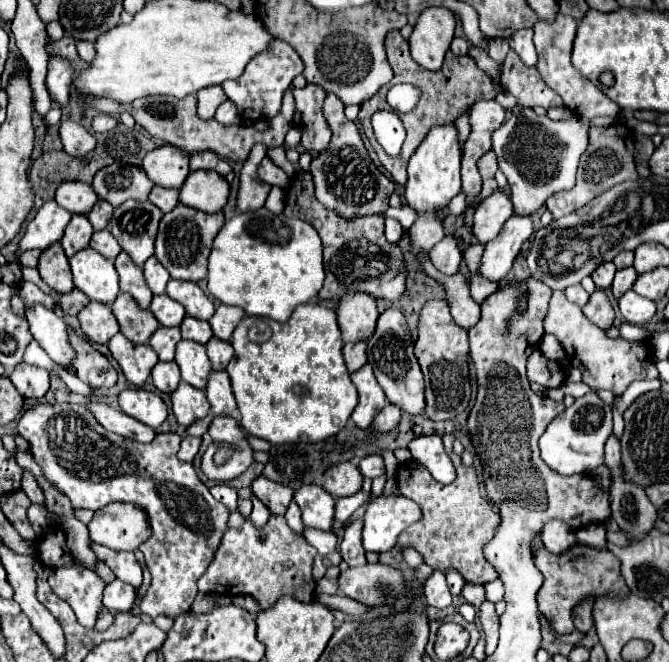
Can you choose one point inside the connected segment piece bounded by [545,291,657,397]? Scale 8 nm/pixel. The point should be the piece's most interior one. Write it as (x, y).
(612, 364)

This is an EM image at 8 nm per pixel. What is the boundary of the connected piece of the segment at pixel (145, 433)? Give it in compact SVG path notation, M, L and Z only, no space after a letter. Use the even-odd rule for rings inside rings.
M87 403L87 409L93 413L93 417L107 429L117 435L123 435L127 439L135 439L141 443L149 443L155 437L155 429L145 427L141 421L125 415L123 411L111 409L105 403Z

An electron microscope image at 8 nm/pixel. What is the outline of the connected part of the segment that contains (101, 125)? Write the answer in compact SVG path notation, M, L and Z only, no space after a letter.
M101 113L101 115L97 115L95 119L93 119L93 131L111 131L113 127L117 127L117 117L115 115L105 115L105 113Z

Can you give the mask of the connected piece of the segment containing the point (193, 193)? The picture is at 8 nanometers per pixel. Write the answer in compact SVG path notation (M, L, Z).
M191 171L179 189L179 201L185 207L205 213L219 213L229 197L229 183L215 171Z

